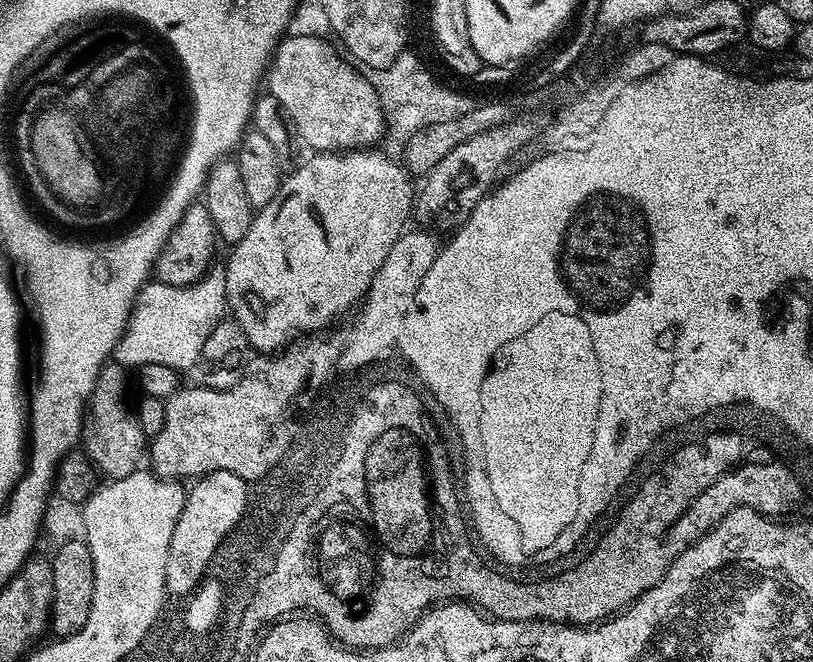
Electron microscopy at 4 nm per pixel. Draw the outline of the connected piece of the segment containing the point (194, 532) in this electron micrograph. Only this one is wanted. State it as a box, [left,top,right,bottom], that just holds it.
[165,471,250,598]

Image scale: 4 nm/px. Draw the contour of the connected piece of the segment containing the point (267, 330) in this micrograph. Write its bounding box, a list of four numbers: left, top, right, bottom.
[226,150,414,354]

